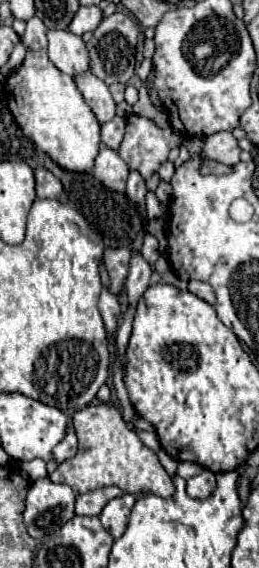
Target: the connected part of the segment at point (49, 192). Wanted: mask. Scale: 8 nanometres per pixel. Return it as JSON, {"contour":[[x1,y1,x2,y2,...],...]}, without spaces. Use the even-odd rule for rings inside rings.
{"contour":[[45,168,35,170,37,180,37,198,61,198,63,184]]}

